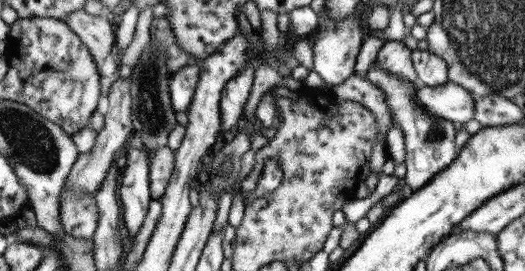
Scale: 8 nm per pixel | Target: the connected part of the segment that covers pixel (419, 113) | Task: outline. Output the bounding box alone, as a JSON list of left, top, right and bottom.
[365,62,457,193]

